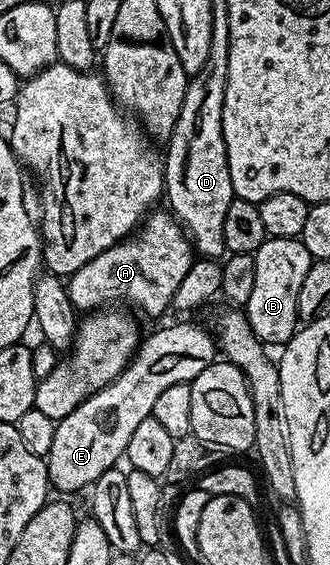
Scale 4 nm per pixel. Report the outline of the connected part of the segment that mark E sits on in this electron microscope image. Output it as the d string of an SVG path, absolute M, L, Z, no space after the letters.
M175 322L153 331L148 338L146 335L131 363L115 379L54 423L51 447L45 453L48 483L59 490L86 491L94 486L101 472L112 469L118 463L115 461L126 455L137 424L151 417L161 392L172 384L191 383L215 361L217 342L210 329L202 330L191 322Z

